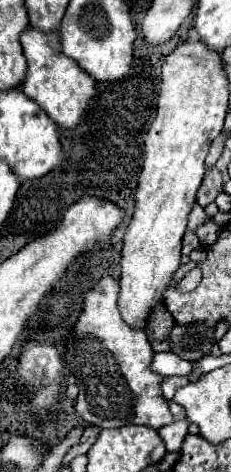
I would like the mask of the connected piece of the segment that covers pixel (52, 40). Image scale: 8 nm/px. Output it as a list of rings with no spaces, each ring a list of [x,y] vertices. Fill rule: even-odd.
[[[28,25],[24,29],[24,33],[20,35],[20,43],[24,49],[24,57],[28,61],[22,91],[30,99],[34,99],[50,115],[50,119],[54,123],[58,123],[64,129],[76,127],[82,121],[88,101],[94,95],[94,79],[90,79],[90,75],[86,75],[82,71],[82,67],[78,67],[74,63],[74,59],[70,59],[68,55],[62,53],[60,35],[54,31],[44,33],[44,31]]]

